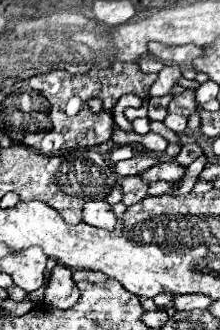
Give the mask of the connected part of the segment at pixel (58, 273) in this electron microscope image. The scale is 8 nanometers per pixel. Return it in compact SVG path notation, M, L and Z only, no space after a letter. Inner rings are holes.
M58 263L52 269L50 281L48 281L48 287L44 293L44 301L52 307L68 309L78 301L78 297L80 297L80 293L78 293L76 283L72 281L72 271Z

